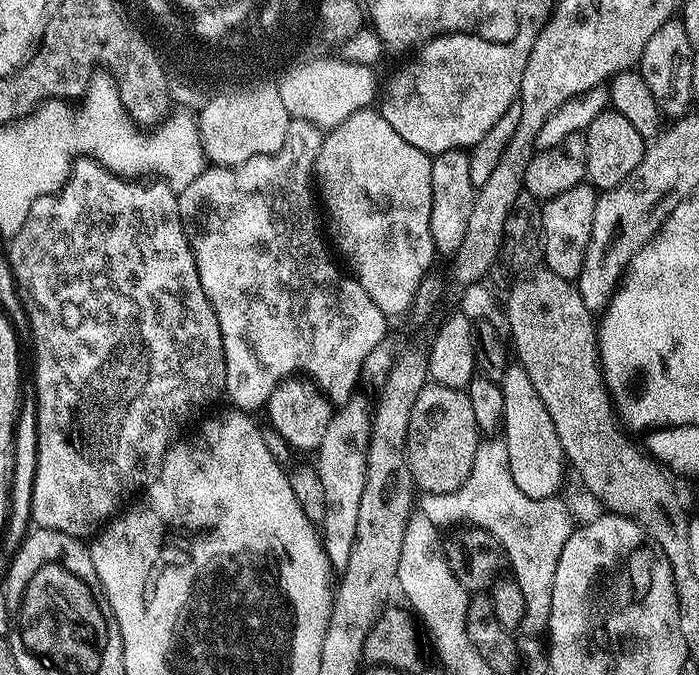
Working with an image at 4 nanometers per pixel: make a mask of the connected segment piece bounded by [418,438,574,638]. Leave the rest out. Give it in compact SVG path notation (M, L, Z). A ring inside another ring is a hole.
M494 438L489 442L482 442L474 454L474 466L470 470L470 478L450 494L423 493L418 500L419 511L430 518L438 526L457 525L459 522L467 522L469 525L485 528L496 539L497 545L502 549L509 564L511 575L516 577L518 586L522 586L522 598L526 598L526 612L522 614L522 622L519 631L525 632L525 637L540 638L548 631L550 622L550 606L552 605L552 587L554 586L554 570L558 570L558 558L562 558L562 546L570 538L574 530L572 516L568 513L566 505L560 498L530 498L518 490L514 478L510 478L510 462L506 454L506 446L503 439Z

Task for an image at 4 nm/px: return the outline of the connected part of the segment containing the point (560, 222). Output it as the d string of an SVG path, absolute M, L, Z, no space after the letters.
M585 182L578 186L570 186L570 190L558 194L553 200L543 201L544 255L542 260L551 272L558 274L558 278L566 278L573 282L580 279L580 271L584 265L594 226L594 206L597 195L597 189Z

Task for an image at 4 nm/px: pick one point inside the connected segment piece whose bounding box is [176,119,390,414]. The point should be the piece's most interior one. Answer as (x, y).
(284, 308)

